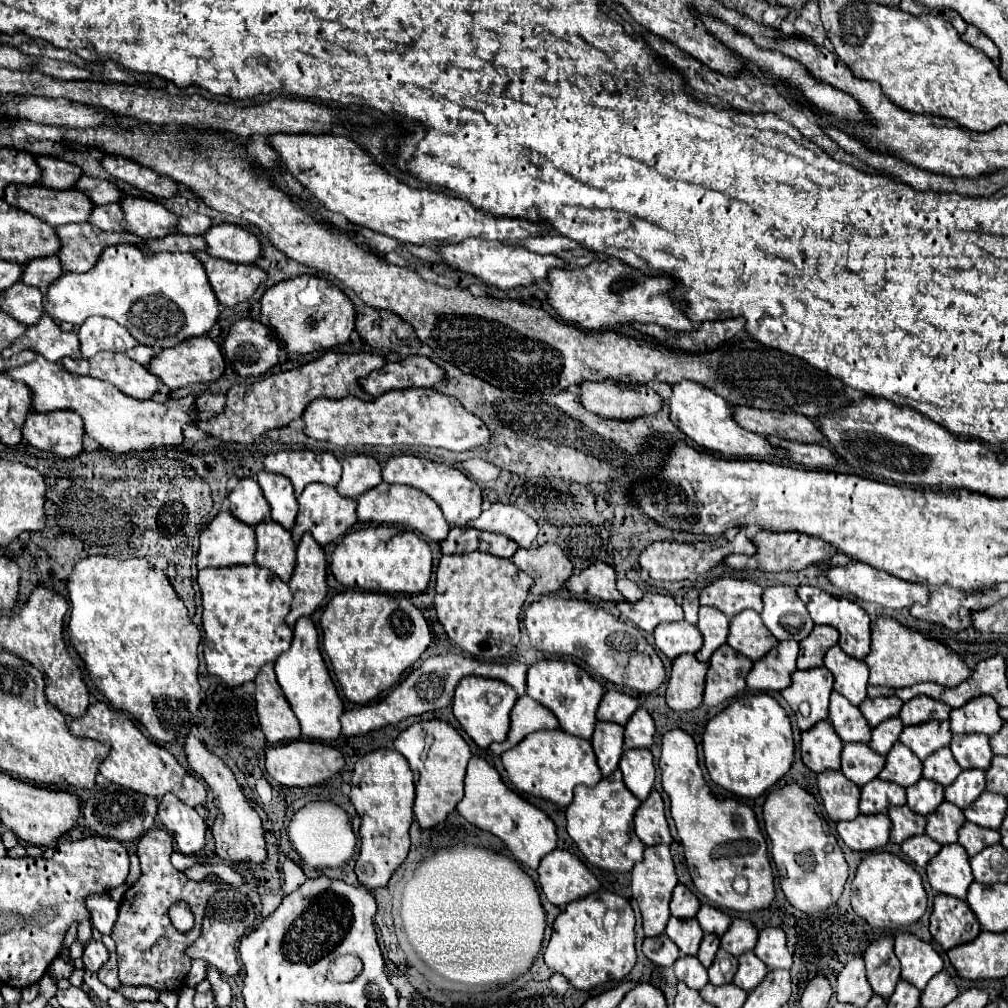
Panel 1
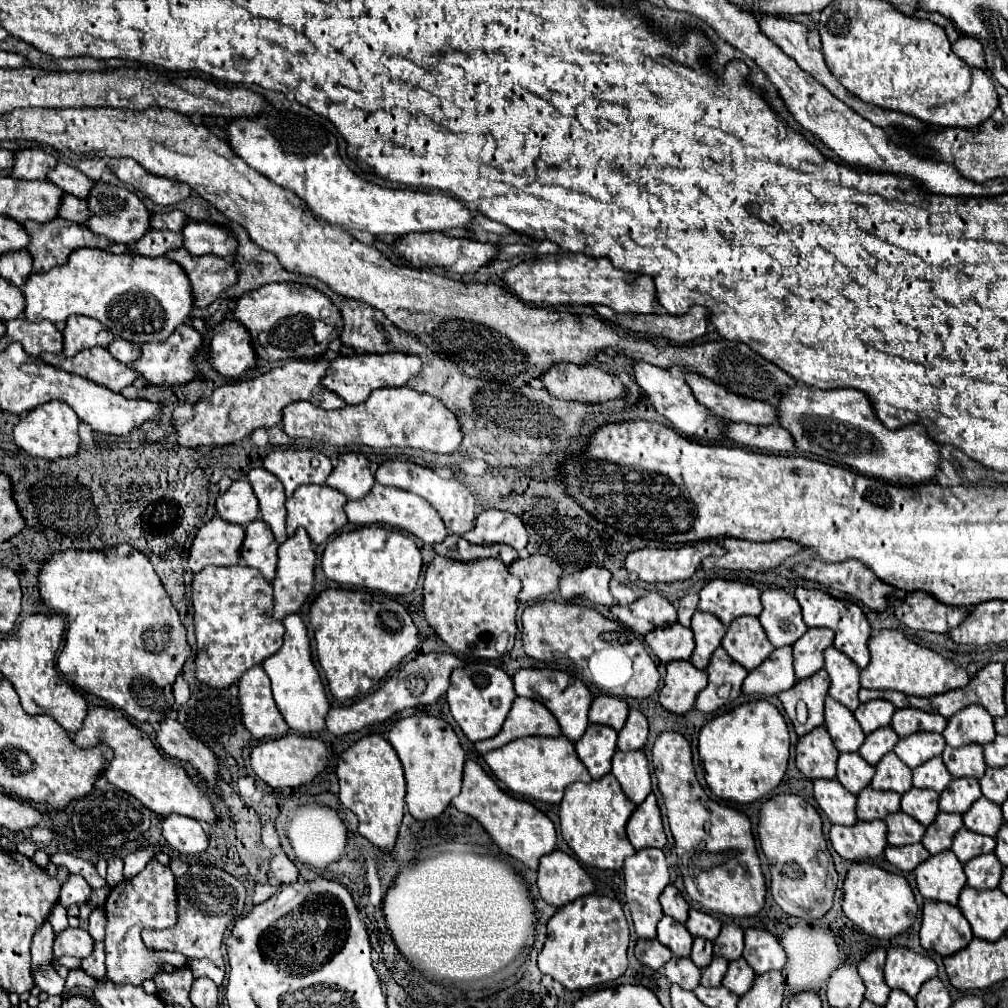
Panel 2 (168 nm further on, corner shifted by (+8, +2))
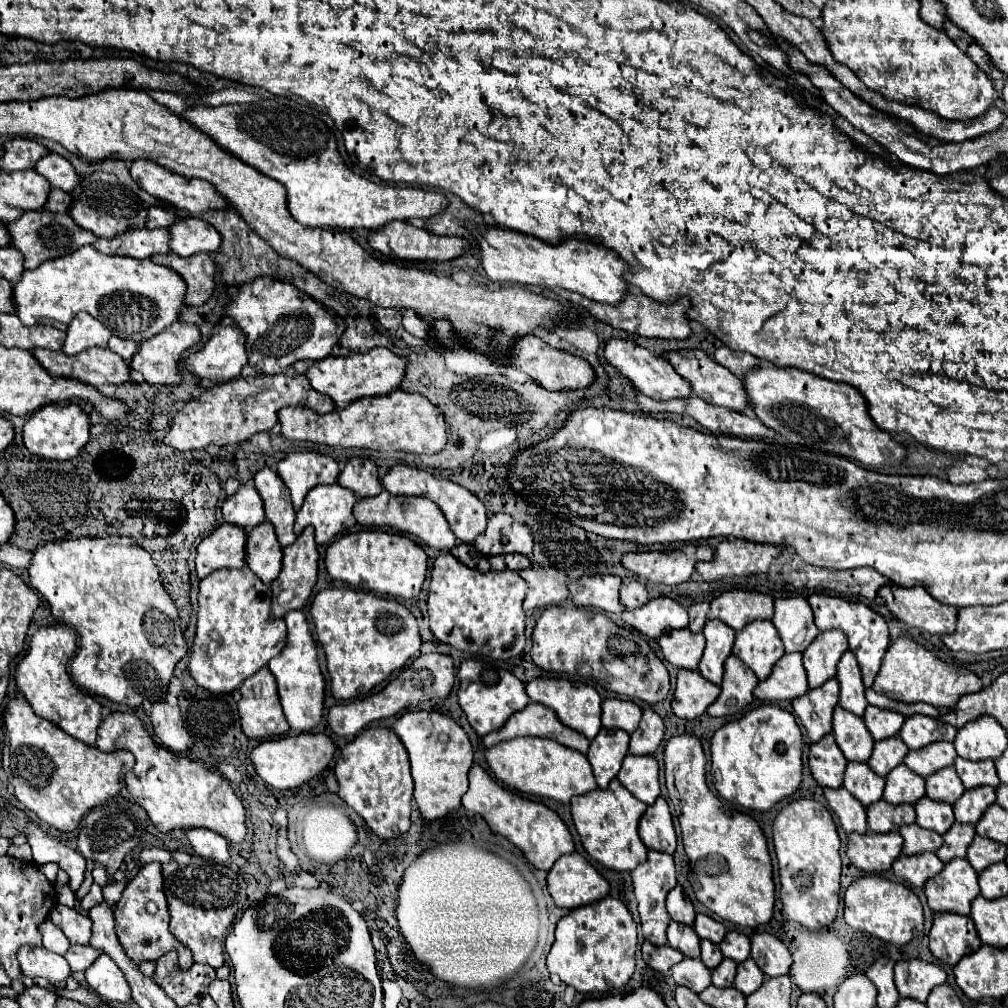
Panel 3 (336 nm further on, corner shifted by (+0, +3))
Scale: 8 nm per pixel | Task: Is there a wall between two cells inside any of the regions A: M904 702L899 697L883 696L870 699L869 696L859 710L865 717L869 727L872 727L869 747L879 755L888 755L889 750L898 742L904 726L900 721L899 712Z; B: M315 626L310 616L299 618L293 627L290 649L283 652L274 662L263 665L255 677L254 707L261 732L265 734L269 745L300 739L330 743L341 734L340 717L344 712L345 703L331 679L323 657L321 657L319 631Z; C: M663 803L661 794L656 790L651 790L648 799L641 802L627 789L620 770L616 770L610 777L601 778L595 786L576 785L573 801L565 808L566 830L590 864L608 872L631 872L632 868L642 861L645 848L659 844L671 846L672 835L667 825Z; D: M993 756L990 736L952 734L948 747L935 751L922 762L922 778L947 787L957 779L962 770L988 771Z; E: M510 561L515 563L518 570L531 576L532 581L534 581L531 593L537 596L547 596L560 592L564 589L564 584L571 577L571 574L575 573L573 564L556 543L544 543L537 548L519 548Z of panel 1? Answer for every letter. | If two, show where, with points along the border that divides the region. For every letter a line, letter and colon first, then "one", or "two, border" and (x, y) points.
A: two, border (897, 716), (883, 720), (872, 728)
B: two, border (274, 662), (275, 678), (298, 721), (301, 738)
C: two, border (641, 802), (633, 813), (633, 829), (645, 847)
D: two, border (948, 745), (954, 761), (961, 770)
E: one

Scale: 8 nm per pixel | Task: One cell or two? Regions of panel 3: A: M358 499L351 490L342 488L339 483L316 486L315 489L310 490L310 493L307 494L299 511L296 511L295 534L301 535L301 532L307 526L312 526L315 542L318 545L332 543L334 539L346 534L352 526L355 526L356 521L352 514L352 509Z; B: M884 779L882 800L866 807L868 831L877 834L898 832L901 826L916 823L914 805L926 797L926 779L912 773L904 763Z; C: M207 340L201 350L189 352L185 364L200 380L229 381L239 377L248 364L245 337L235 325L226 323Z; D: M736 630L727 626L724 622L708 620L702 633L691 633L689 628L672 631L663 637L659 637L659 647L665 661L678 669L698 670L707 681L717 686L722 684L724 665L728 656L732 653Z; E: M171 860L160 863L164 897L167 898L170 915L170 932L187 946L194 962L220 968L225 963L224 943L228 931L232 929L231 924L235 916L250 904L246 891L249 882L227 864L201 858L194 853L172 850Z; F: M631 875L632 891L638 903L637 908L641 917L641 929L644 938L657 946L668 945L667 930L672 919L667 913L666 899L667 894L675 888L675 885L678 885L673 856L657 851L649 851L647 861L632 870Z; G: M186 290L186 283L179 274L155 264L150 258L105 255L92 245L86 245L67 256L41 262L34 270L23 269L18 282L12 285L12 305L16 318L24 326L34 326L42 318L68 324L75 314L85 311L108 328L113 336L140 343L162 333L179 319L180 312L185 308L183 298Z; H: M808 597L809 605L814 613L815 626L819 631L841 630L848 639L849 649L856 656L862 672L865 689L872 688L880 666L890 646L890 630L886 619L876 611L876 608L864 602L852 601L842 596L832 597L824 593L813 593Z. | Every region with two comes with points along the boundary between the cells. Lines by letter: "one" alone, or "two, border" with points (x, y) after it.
A: one
B: two, border (882, 799), (894, 805), (913, 805)
C: one
D: two, border (702, 633), (705, 639), (705, 647), (698, 664), (698, 669)
E: one
F: one
G: one
H: one

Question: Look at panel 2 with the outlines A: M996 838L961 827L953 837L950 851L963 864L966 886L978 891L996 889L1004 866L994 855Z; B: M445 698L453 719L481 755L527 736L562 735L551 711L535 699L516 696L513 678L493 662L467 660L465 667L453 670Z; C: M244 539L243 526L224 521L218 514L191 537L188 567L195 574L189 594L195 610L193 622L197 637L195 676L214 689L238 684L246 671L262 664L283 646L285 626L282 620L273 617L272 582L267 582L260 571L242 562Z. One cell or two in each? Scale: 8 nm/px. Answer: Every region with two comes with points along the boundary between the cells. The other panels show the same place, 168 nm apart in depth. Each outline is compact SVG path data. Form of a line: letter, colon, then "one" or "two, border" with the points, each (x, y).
A: two, border (993, 852), (977, 854), (963, 864)
B: two, border (516, 696), (512, 700), (512, 704), (500, 729), (493, 736), (482, 738), (473, 745)
C: two, border (241, 562), (230, 565), (210, 564), (195, 574)

